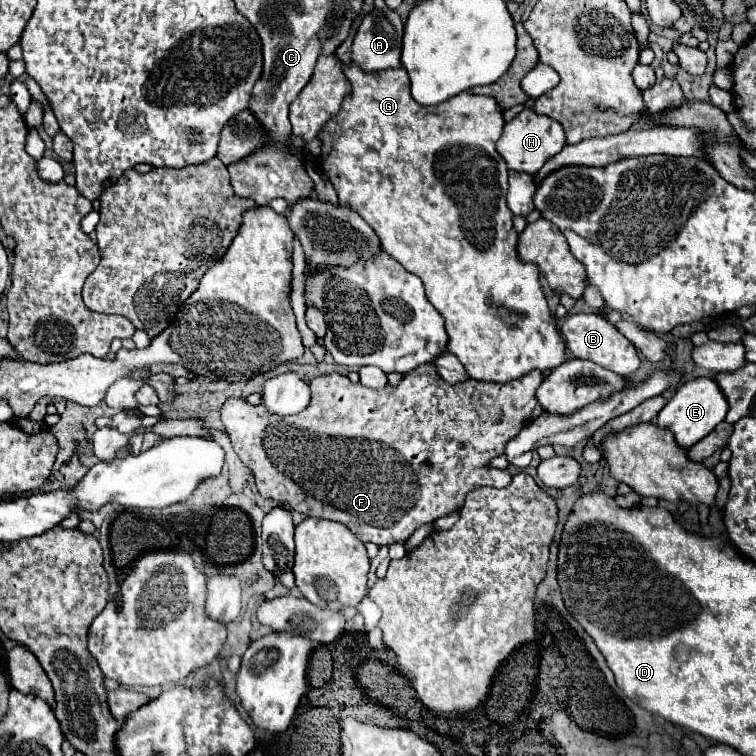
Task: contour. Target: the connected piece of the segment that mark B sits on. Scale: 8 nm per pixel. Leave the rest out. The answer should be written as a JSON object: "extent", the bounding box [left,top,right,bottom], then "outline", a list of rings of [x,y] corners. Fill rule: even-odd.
{"extent":[561,314,639,376],"outline":[[[571,314],[571,316],[567,316],[561,332],[567,340],[567,348],[571,350],[571,354],[575,358],[591,360],[591,362],[595,362],[611,372],[617,372],[621,376],[629,376],[631,372],[635,372],[639,368],[637,348],[613,324],[609,324],[599,314]]]}

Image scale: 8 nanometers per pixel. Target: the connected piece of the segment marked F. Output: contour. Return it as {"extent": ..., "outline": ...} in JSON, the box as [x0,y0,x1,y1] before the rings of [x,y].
{"extent":[219,364,543,544],"outline":[[[423,364],[419,366],[419,370],[413,370],[409,374],[403,376],[403,380],[397,386],[383,386],[379,390],[367,388],[361,382],[353,384],[347,376],[339,374],[339,372],[331,372],[331,374],[323,374],[311,380],[311,404],[295,414],[295,416],[277,416],[271,414],[265,406],[253,406],[243,402],[241,398],[229,398],[225,400],[225,404],[219,408],[221,412],[221,422],[233,442],[235,452],[239,454],[241,462],[245,462],[257,482],[257,490],[263,498],[271,498],[279,504],[289,504],[293,510],[305,514],[305,516],[315,516],[315,518],[327,518],[327,520],[337,520],[341,524],[345,524],[347,528],[351,528],[357,538],[361,542],[375,542],[375,544],[393,544],[393,542],[405,542],[415,528],[419,528],[421,524],[427,522],[435,522],[437,518],[449,514],[455,508],[463,506],[465,496],[479,488],[479,486],[507,486],[511,482],[511,474],[505,470],[495,470],[495,468],[487,468],[487,462],[495,456],[501,456],[505,452],[505,446],[511,438],[515,438],[519,434],[519,430],[527,424],[531,424],[535,418],[539,418],[539,414],[543,412],[543,408],[539,406],[537,398],[535,398],[535,390],[541,386],[543,382],[543,372],[541,370],[531,370],[529,374],[521,376],[519,380],[513,382],[479,382],[479,380],[469,380],[469,382],[461,382],[461,384],[447,384],[443,382],[443,378],[439,378],[439,372],[435,370],[435,364]]]}

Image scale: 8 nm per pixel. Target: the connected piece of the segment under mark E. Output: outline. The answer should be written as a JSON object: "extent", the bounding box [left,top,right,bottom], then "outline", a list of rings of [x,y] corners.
{"extent":[657,378,729,448],"outline":[[[693,378],[693,380],[683,382],[675,390],[675,394],[671,396],[671,400],[659,412],[657,426],[671,430],[673,436],[675,436],[675,440],[681,446],[691,448],[701,438],[705,438],[719,422],[725,420],[727,408],[729,408],[729,402],[727,402],[723,390],[719,388],[719,384],[713,378]]]}

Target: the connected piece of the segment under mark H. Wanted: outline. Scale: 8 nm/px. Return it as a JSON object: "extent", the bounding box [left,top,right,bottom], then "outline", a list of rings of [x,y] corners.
{"extent":[497,108,565,176],"outline":[[[525,108],[511,122],[507,122],[503,126],[503,134],[497,142],[497,150],[503,156],[503,160],[507,162],[507,166],[515,172],[527,172],[531,176],[535,176],[543,168],[547,158],[553,158],[555,154],[559,154],[559,150],[563,146],[565,146],[563,126],[559,126],[559,122],[547,118],[545,114],[537,114],[533,108]]]}

